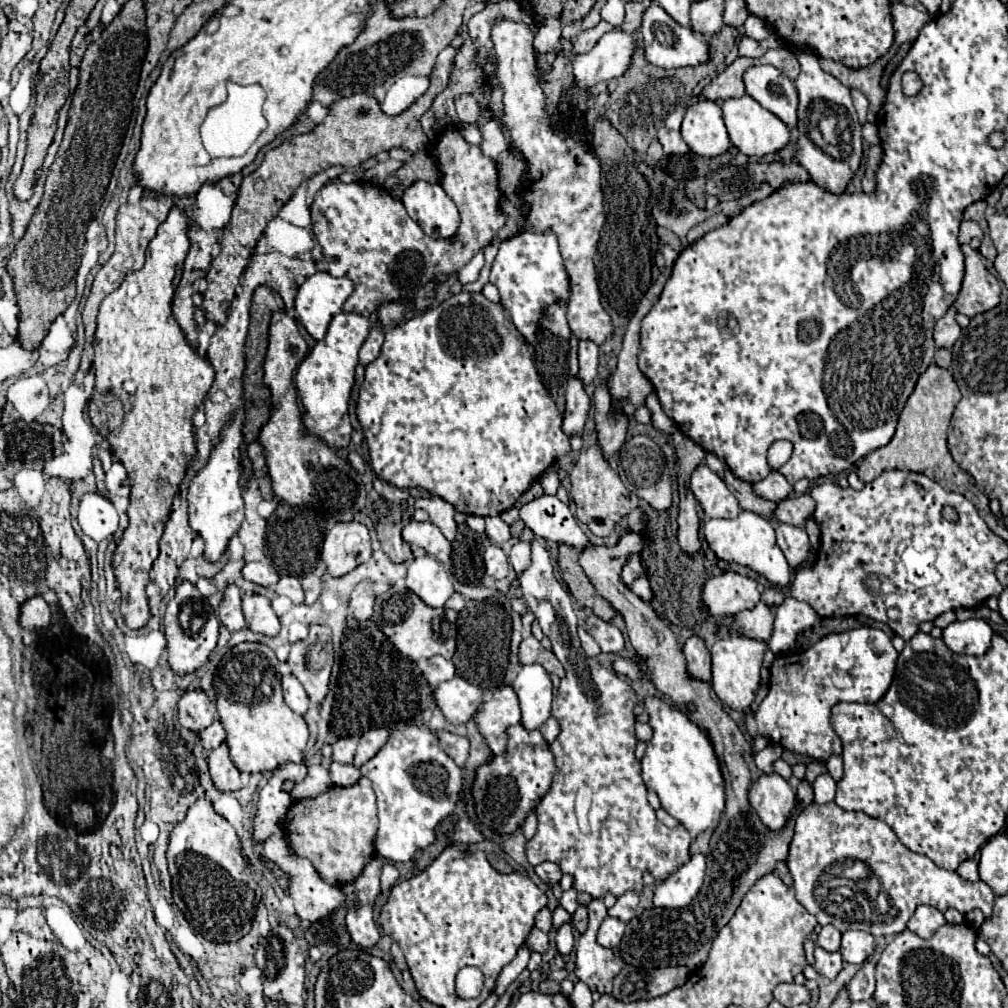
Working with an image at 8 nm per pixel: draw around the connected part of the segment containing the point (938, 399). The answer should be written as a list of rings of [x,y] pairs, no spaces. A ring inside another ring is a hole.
[[[932,363],[922,373],[922,377],[918,379],[916,387],[914,387],[914,393],[908,397],[906,409],[902,409],[902,417],[898,419],[898,427],[896,427],[896,433],[894,433],[892,441],[886,447],[880,447],[880,449],[868,453],[864,457],[864,461],[858,465],[856,473],[864,483],[876,479],[886,469],[908,469],[908,471],[924,473],[926,477],[940,483],[944,489],[958,491],[958,493],[964,493],[966,497],[970,497],[976,503],[984,521],[992,527],[992,531],[998,533],[998,535],[1004,535],[1004,529],[998,525],[996,517],[990,511],[990,505],[988,505],[990,499],[986,497],[982,487],[970,477],[970,473],[966,473],[952,459],[952,455],[946,447],[948,421],[950,421],[952,411],[954,411],[958,401],[960,401],[960,391],[958,391],[958,385],[956,385],[952,373],[948,369],[942,369],[942,367]]]

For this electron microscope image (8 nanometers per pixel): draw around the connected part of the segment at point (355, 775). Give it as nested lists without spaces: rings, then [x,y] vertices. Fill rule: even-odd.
[[[334,761],[332,767],[330,767],[330,777],[332,777],[334,785],[338,785],[338,787],[350,787],[362,775],[360,775],[360,769],[356,769],[354,765],[342,765],[342,763]]]

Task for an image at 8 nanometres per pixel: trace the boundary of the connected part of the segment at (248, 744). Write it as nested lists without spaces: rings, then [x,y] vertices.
[[[240,643],[226,653],[214,675],[216,705],[226,729],[230,759],[240,771],[264,773],[286,761],[300,761],[308,741],[308,725],[282,699],[282,685],[276,673],[278,659],[264,643]]]

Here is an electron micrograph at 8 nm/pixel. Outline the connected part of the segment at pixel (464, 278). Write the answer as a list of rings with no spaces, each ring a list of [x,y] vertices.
[[[484,249],[478,251],[478,253],[468,261],[468,265],[462,267],[462,271],[460,271],[460,275],[458,275],[460,283],[466,285],[466,283],[470,283],[470,281],[476,281],[482,265],[484,265]]]

